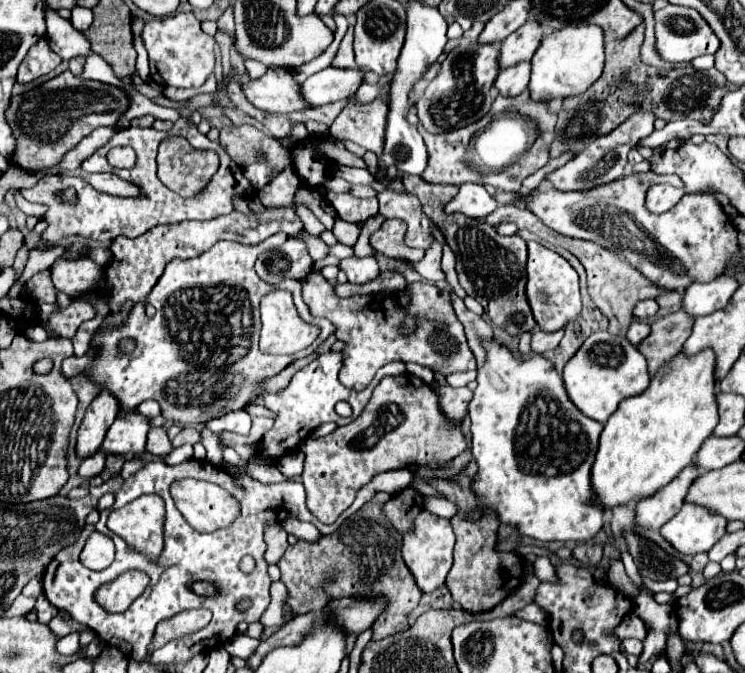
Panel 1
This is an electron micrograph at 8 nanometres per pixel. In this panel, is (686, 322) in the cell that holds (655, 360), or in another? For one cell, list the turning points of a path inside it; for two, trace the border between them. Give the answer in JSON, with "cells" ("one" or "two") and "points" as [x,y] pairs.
{"cells":"one","points":[[666,338]]}

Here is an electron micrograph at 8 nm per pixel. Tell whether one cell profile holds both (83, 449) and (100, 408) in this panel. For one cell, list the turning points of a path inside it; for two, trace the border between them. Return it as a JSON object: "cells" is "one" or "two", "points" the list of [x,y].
{"cells":"one","points":[[84,448]]}

